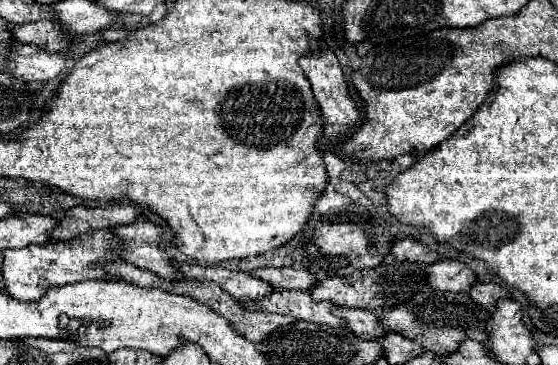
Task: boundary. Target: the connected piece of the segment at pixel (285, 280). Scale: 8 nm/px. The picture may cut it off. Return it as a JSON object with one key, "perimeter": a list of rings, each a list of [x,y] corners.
{"perimeter":[[[259,268],[253,270],[251,276],[257,276],[265,282],[269,282],[273,288],[283,290],[309,290],[315,284],[315,276],[307,270],[295,270],[295,268]]]}

